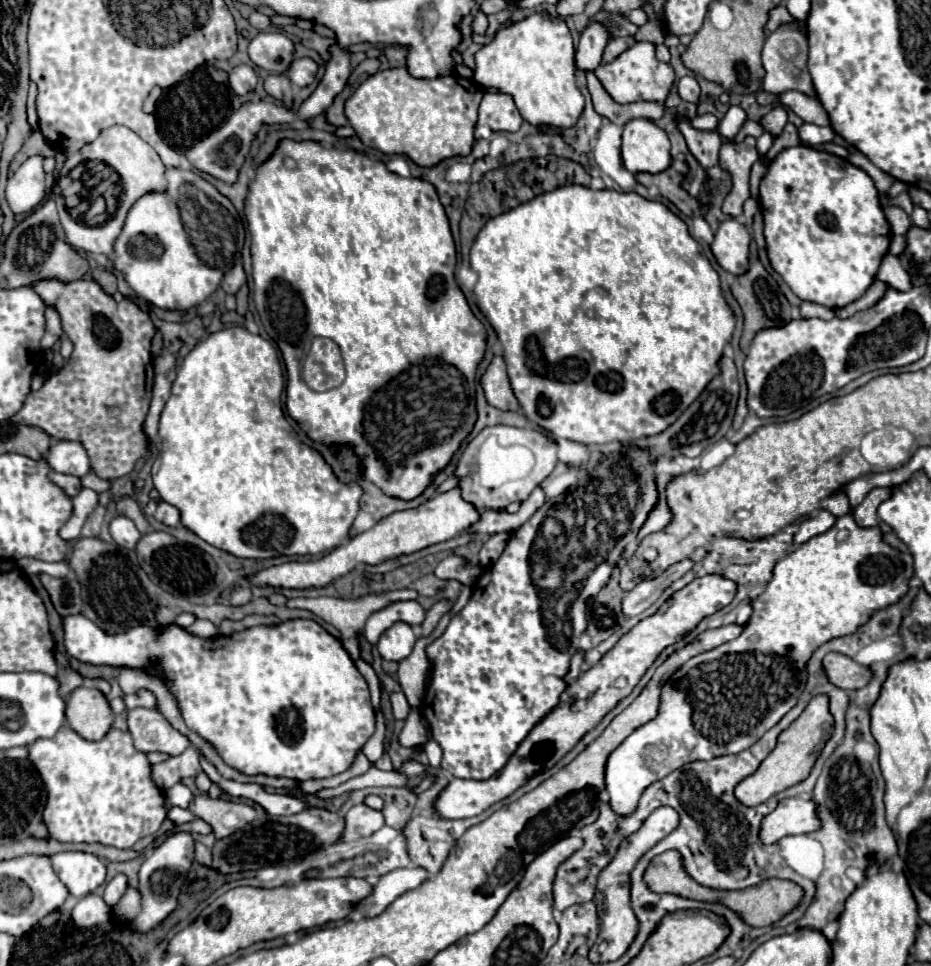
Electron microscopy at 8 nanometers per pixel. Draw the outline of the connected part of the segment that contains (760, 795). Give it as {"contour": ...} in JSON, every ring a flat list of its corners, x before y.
{"contour":[[816,695,808,705,806,709,802,711,802,715,786,729,778,735,778,743,776,747,772,749,772,753,760,763,760,767,744,777,736,787,734,787,734,797,746,805,746,807,756,807,764,801,768,801,772,795,804,781,816,761,816,757,820,755,824,743,828,741,830,733,832,733,832,725,834,725,834,719,828,711,828,697,826,695]]}

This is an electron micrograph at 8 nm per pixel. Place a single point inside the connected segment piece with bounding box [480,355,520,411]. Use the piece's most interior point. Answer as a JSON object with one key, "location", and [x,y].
{"location":[495,383]}

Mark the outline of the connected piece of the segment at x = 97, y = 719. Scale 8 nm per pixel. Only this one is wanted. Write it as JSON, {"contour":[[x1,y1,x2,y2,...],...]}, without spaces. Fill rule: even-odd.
{"contour":[[78,687,68,697,68,725,88,741,100,741,114,723,114,711,98,689]]}

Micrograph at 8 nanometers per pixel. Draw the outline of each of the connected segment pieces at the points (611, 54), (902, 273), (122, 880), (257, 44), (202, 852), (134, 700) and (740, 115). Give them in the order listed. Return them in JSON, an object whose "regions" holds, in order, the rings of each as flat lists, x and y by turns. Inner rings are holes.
{"regions":[[[612,37,604,49,604,57,602,63,610,63,612,59,616,59,616,55,620,55,620,51,624,51,628,47,628,39,624,37]],[[890,253,884,255,882,263,880,263,880,269,876,273,876,279,878,281,886,281,888,285,896,287,898,291,908,291,908,287,912,287,910,283,910,277,906,273,906,269,902,267,902,261]],[[118,873,118,875,116,875,116,877,106,885,102,899,104,899,110,907,112,907,112,905,116,905,116,903,120,901,120,897,124,895,124,891,126,891,126,883,128,883,126,875]],[[258,33,248,45,248,55,258,67,270,73,284,73,292,63,294,43,282,33]],[[195,842,195,860,202,865,212,865,212,853,202,843],[198,846,198,847,197,847]],[[140,689,132,695,124,695,124,703,128,709,134,709,134,707,154,707,156,705,156,695,148,689]],[[730,106,718,125,718,133,728,139,733,139,746,120,747,115,741,107]]]}

